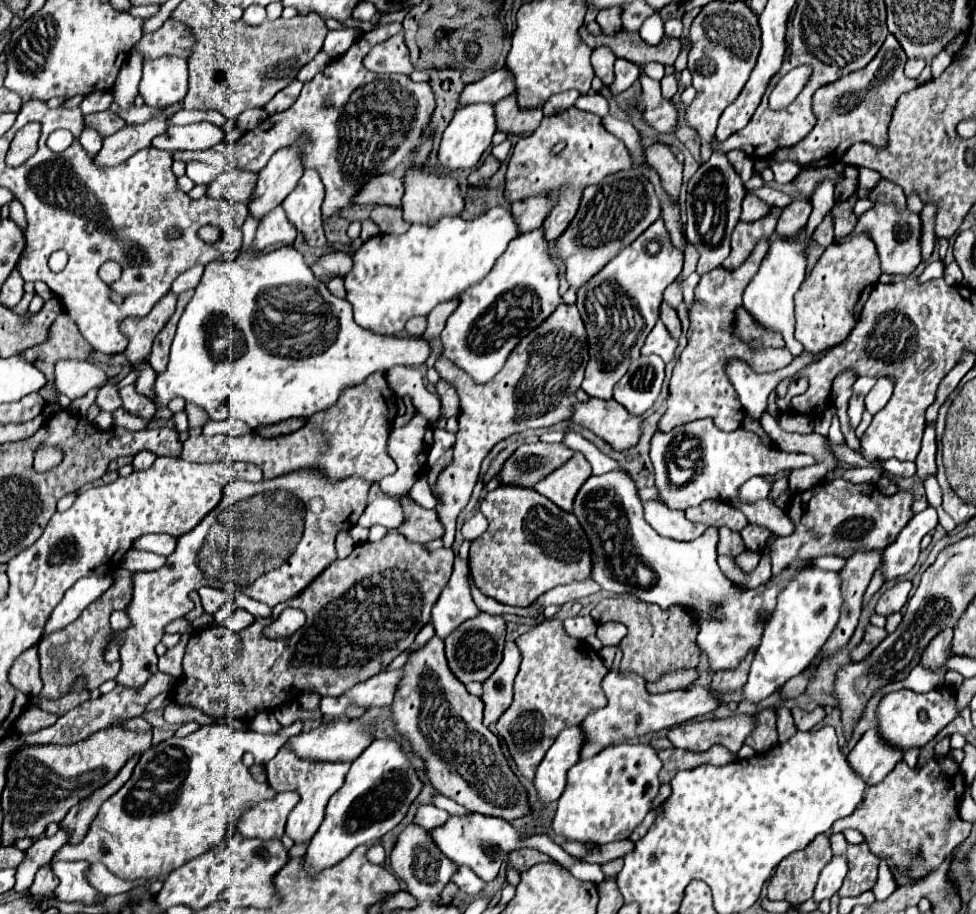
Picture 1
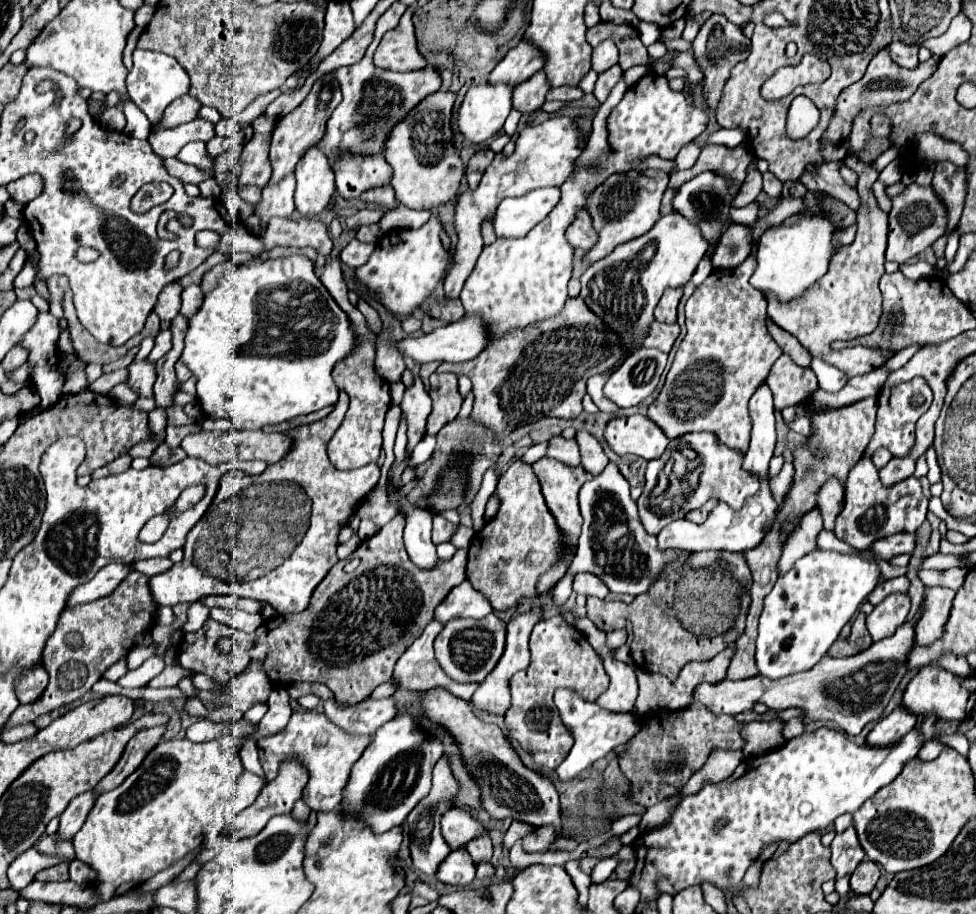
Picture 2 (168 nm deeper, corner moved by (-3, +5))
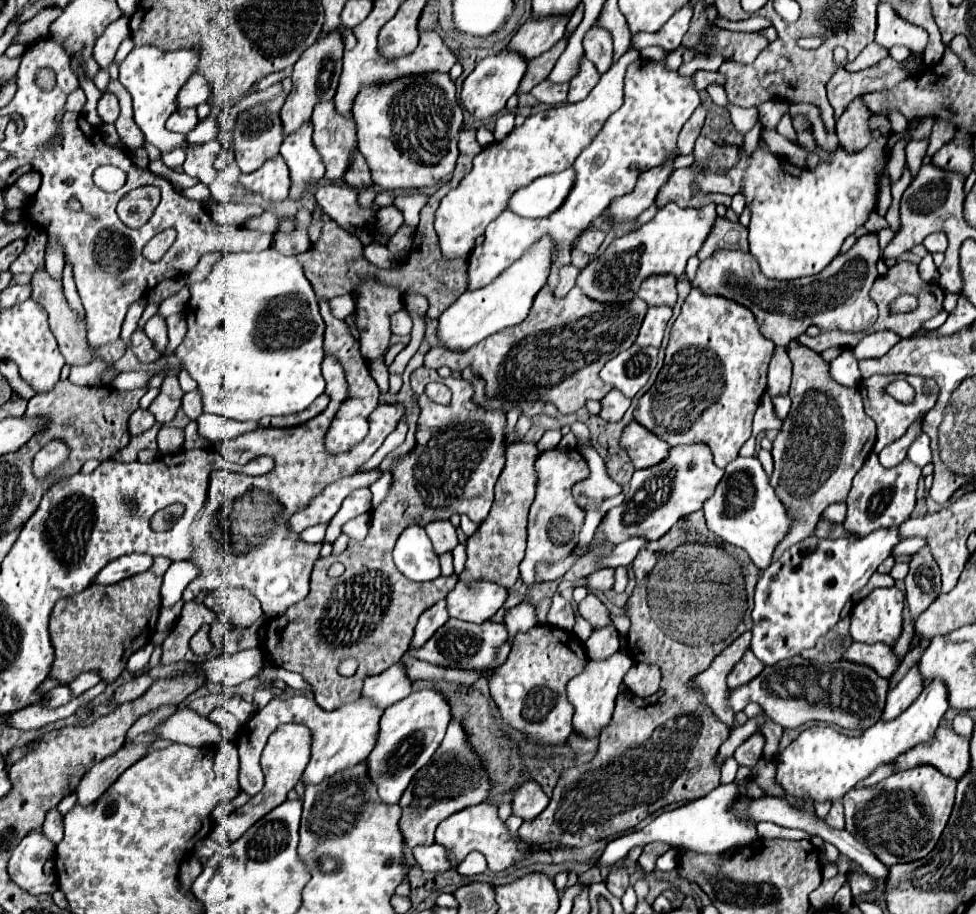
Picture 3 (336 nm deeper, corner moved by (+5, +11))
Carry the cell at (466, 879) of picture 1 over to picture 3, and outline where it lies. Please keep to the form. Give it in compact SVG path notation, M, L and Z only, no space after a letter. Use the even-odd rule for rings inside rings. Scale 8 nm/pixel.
M433 843L429 847L417 847L413 851L413 855L415 855L415 861L419 863L419 867L427 873L439 875L439 873L445 873L455 867L447 855L447 849L439 843Z

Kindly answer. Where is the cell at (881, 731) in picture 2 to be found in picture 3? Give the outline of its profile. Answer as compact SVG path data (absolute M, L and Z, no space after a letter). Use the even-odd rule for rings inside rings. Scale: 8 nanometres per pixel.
M915 667L899 681L899 685L895 689L889 689L887 693L887 705L885 711L881 715L883 721L895 719L901 715L903 709L907 709L923 691L923 679L919 679L919 671L915 671Z

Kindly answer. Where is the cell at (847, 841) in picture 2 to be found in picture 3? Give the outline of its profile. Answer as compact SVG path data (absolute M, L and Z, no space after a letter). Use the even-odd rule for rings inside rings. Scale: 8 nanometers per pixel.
M841 801L833 803L833 807L831 807L829 815L827 815L827 825L833 827L833 829L845 829L845 815L843 815Z

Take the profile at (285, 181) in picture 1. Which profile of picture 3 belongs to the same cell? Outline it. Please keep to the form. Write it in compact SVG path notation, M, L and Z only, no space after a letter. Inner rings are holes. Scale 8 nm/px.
M341 29L331 33L331 35L317 39L315 45L311 45L301 55L301 59L299 59L299 63L295 63L295 71L293 71L293 89L287 95L287 99L279 111L279 117L283 123L283 135L295 133L303 123L307 123L319 101L331 101L333 99L335 89L337 89L337 81L341 75L341 59L343 59Z

